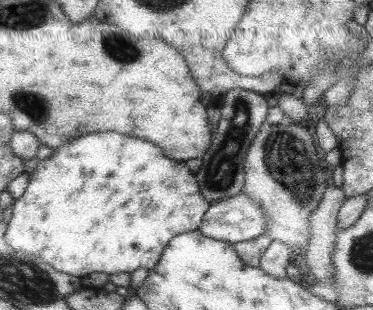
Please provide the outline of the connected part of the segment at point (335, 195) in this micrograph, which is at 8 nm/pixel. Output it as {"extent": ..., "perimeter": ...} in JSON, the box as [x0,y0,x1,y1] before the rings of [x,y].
{"extent":[305,185,346,282],"perimeter":[[[328,185],[310,217],[309,243],[305,249],[305,270],[318,282],[329,281],[333,277],[332,254],[337,237],[337,216],[346,201],[343,189]]]}

